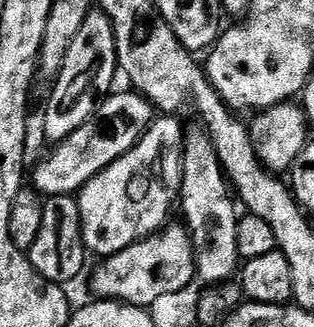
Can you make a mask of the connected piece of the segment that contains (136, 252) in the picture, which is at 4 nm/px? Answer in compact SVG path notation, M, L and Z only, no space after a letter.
M180 225L171 226L98 261L101 263L93 274L94 295L101 300L150 308L160 297L187 288L195 278L193 244Z

